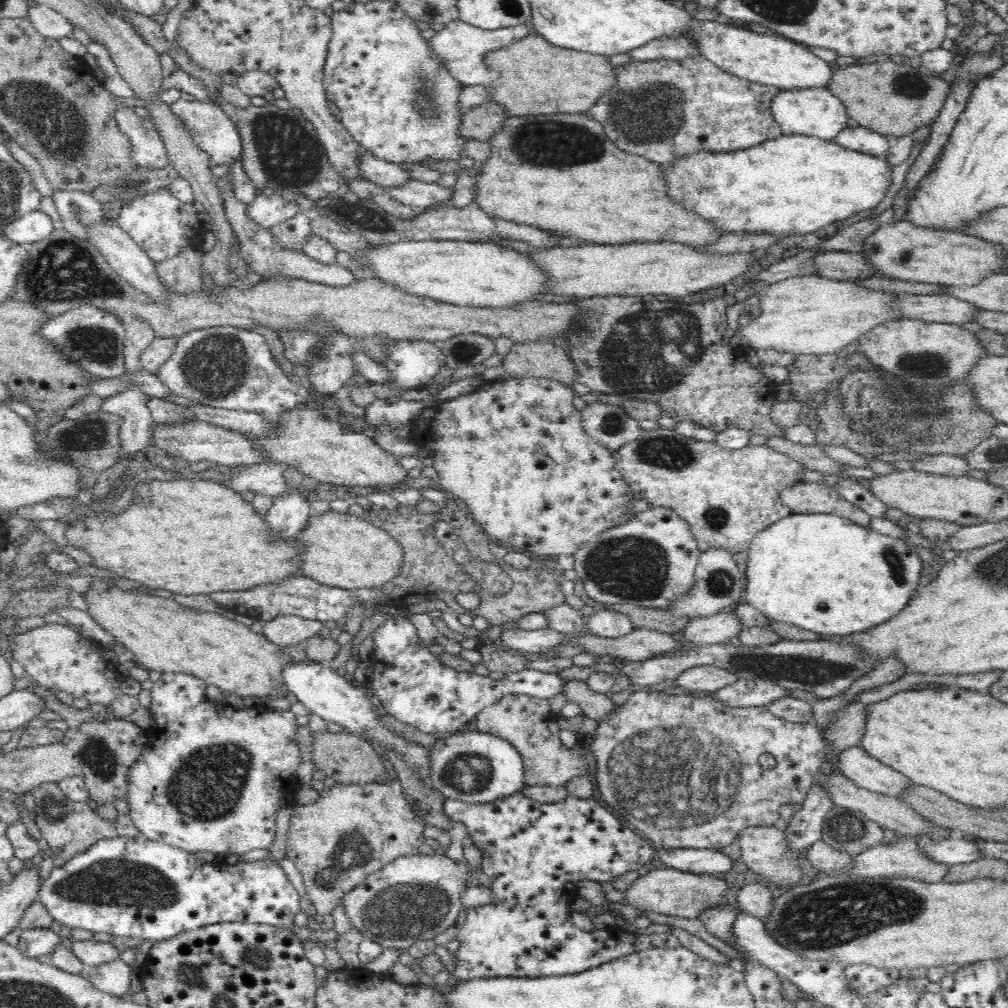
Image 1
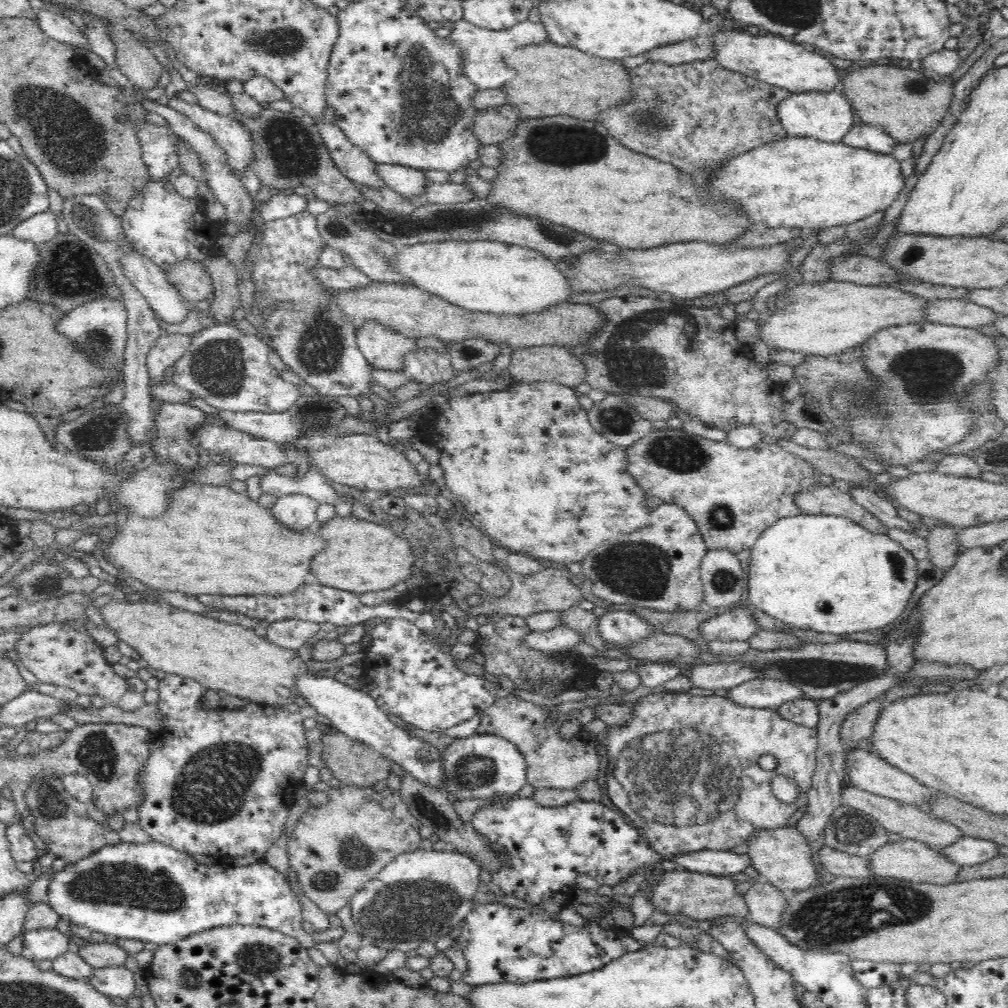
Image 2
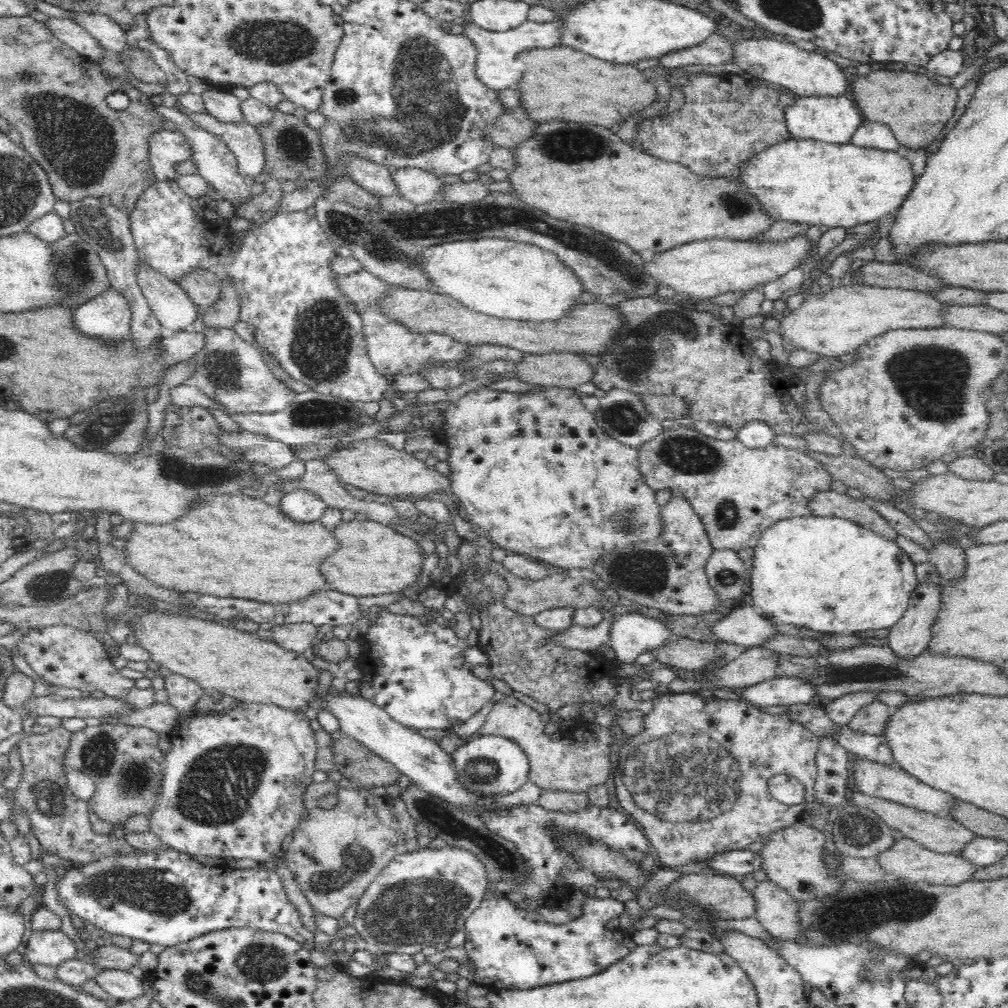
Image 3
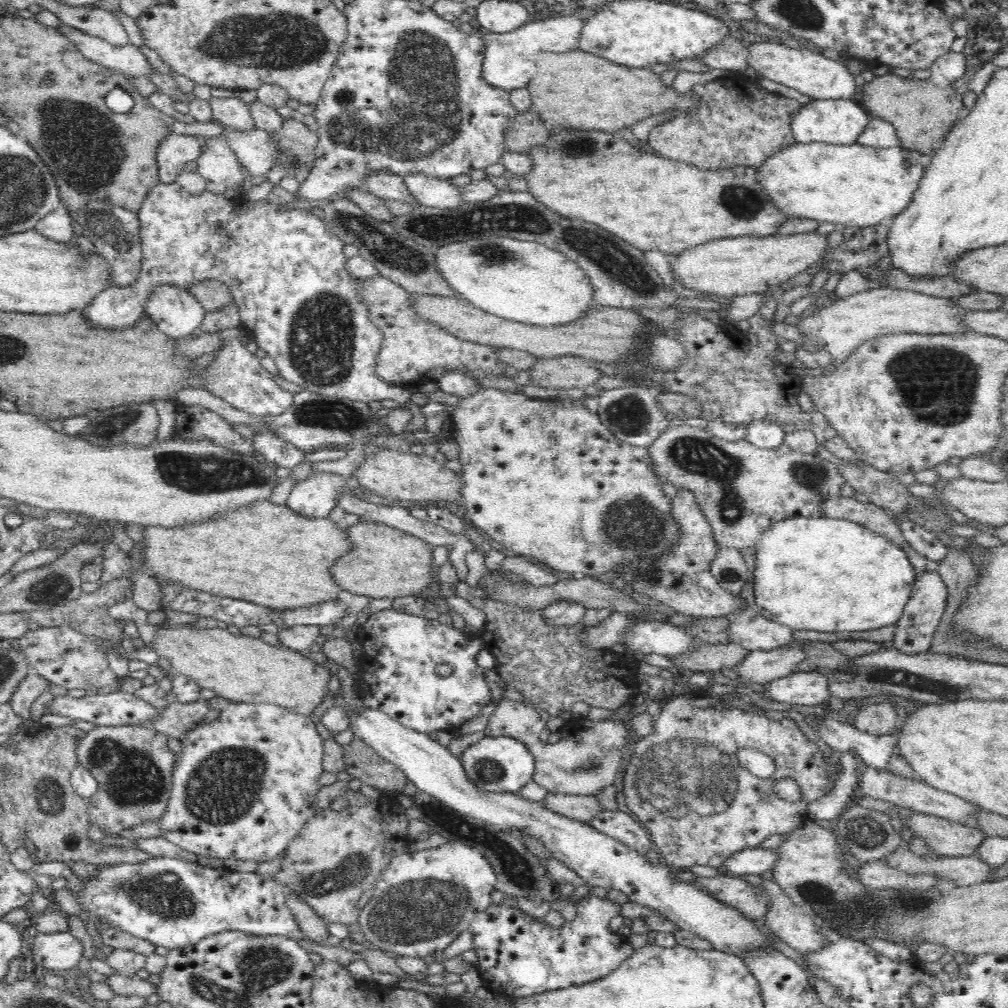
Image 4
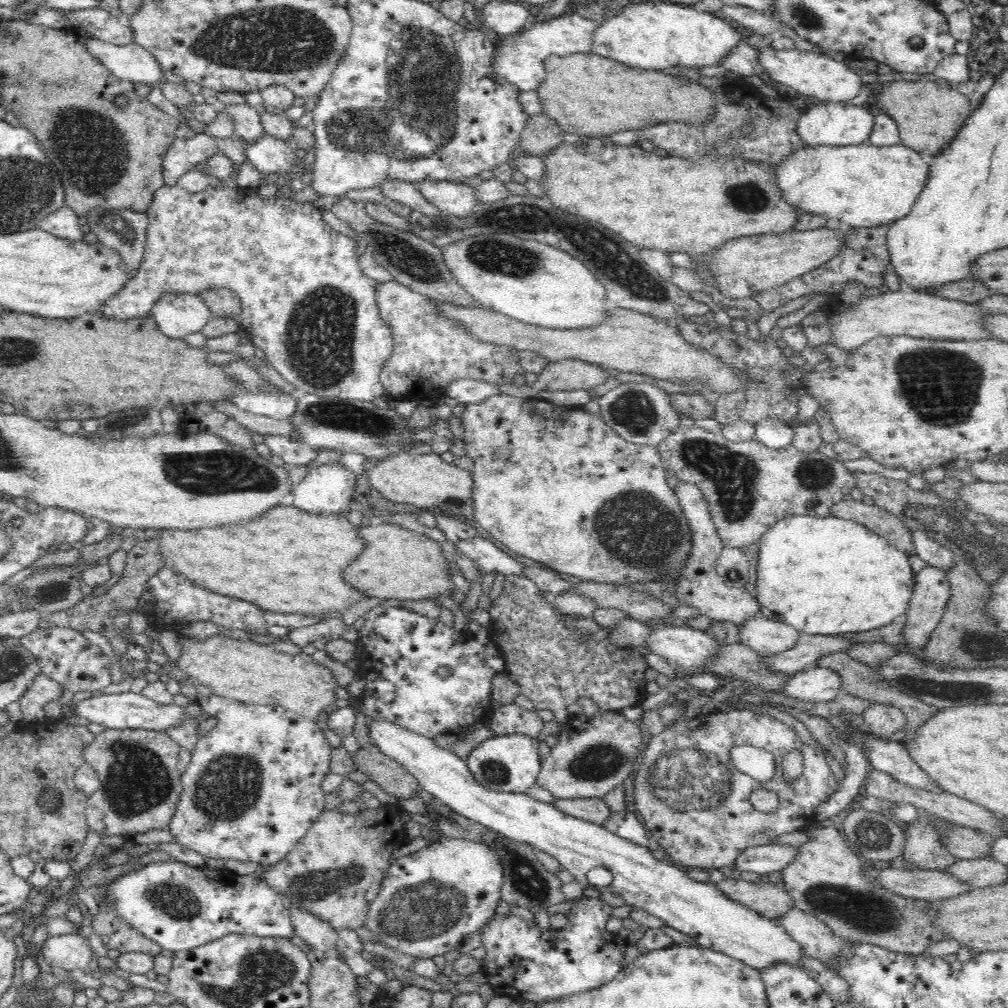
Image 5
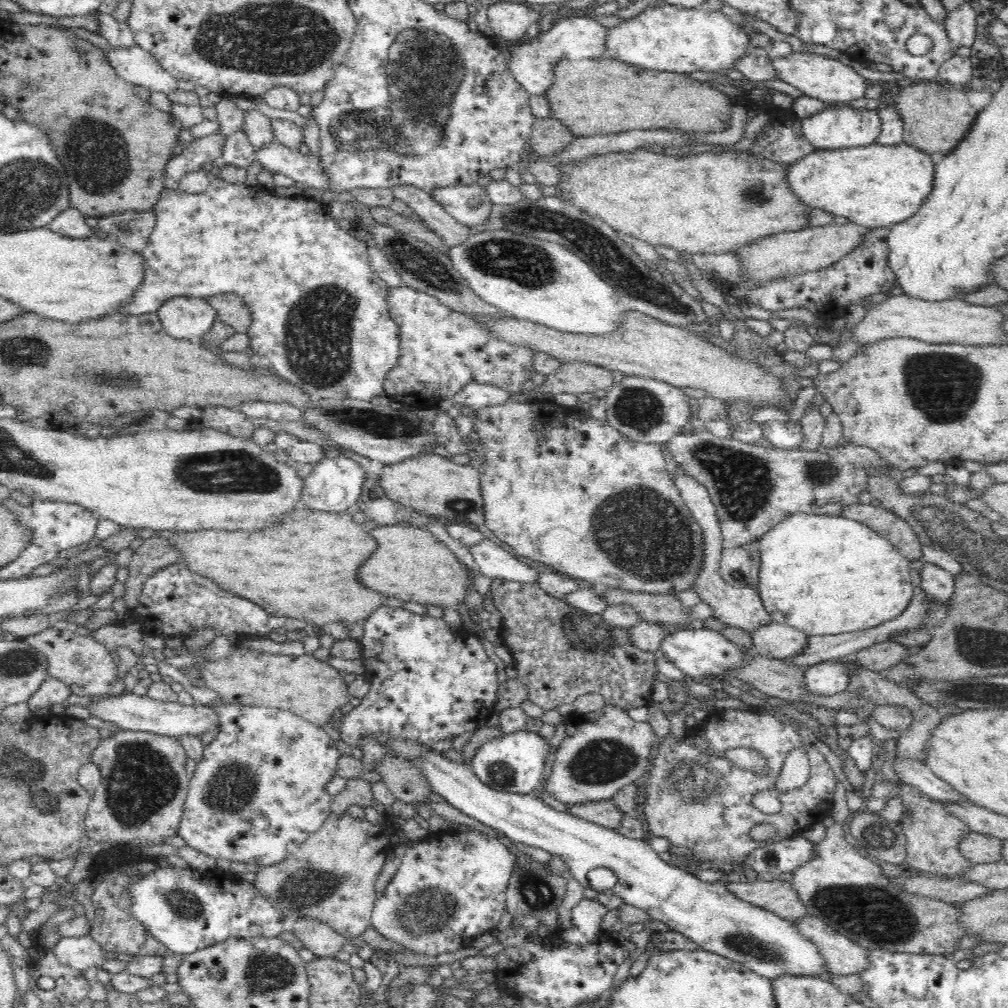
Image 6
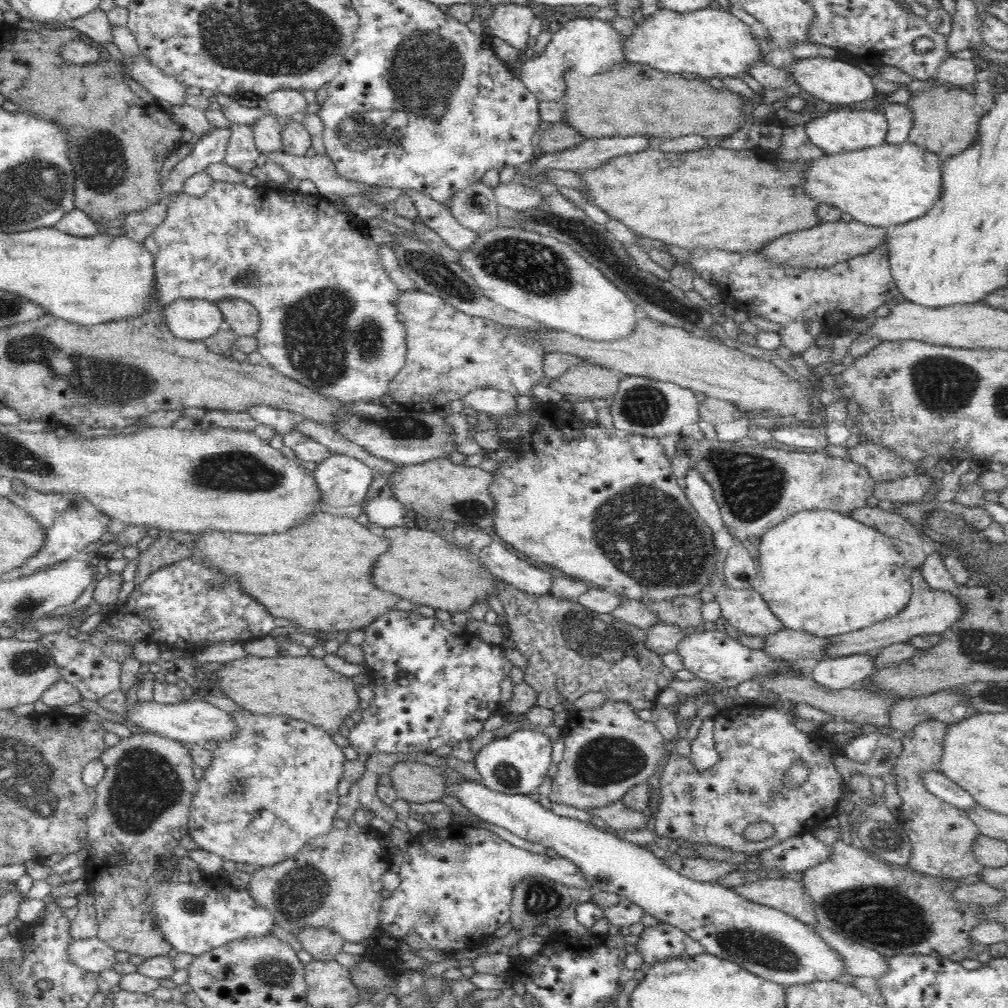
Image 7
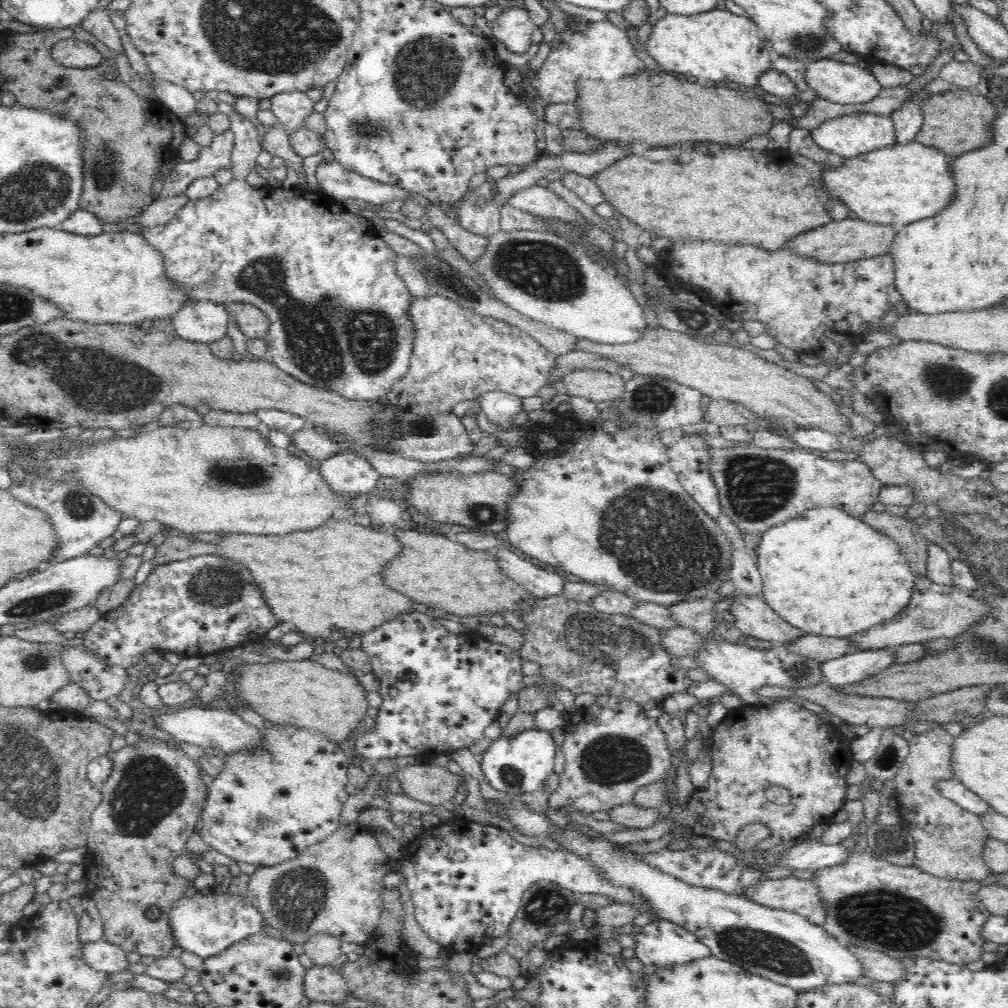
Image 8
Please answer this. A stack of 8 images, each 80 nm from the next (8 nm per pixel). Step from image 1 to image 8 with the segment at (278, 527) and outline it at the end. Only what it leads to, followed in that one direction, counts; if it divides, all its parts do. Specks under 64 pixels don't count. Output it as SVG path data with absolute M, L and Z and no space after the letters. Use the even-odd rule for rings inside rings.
M350 448L321 461L319 469L331 488L341 494L366 495L372 492L381 478L366 457Z

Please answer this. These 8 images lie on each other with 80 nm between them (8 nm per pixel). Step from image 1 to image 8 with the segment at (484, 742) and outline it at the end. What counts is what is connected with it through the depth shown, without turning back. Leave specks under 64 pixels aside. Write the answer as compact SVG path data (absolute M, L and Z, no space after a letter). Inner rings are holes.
M524 730L514 736L500 736L490 744L480 762L484 778L498 791L524 794L543 789L546 778L554 772L556 742L547 730Z

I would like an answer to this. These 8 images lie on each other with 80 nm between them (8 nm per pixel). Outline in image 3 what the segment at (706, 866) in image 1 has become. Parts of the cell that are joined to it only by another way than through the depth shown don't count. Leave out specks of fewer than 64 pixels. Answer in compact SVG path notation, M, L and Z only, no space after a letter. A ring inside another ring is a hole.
M732 850L724 854L716 854L711 862L696 862L699 866L709 866L711 873L742 877L762 870L764 857L762 853L750 850Z

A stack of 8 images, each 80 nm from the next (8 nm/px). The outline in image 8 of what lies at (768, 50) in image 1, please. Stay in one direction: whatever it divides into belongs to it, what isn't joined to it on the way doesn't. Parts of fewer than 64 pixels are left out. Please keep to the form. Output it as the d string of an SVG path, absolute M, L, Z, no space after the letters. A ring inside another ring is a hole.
M822 60L808 66L808 86L818 96L836 104L870 102L881 94L884 87L868 68L854 63Z

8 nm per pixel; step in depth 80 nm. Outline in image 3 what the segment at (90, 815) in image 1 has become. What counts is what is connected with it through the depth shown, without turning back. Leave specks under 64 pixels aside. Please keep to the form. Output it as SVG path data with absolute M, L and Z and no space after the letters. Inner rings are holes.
M54 726L49 732L33 733L24 737L18 744L18 756L24 765L21 780L16 790L8 790L6 802L11 810L22 810L30 820L31 831L42 847L42 852L72 861L82 866L112 858L128 856L136 849L126 841L111 834L96 834L91 827L89 803L78 798L68 789L66 774L68 748L74 732L62 726Z

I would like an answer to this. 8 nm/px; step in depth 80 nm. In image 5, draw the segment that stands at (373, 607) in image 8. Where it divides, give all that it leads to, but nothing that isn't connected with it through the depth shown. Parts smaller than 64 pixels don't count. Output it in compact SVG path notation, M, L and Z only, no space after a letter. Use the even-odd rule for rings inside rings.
M294 505L284 506L272 510L268 515L265 515L264 519L249 523L248 526L232 526L230 530L228 528L202 528L202 530L160 530L160 536L157 536L157 540L161 540L163 547L163 554L167 556L167 561L170 561L172 569L179 570L188 579L192 579L196 585L207 586L208 588L215 590L218 594L228 595L231 597L241 598L252 604L258 605L263 610L275 614L294 614L304 617L317 617L318 619L324 619L325 617L338 617L342 618L346 610L350 610L354 604L358 602L364 602L368 600L370 595L364 593L363 590L356 589L355 586L348 586L348 581L344 578L344 570L352 565L362 554L367 550L367 541L360 535L359 527L354 526L348 516L344 514L311 514L306 510L299 510Z

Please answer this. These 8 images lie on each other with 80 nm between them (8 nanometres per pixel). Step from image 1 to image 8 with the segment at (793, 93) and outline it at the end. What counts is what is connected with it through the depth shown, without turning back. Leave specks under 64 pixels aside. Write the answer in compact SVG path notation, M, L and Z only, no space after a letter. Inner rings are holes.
M844 114L836 120L828 120L811 131L814 141L824 150L846 158L856 158L876 149L884 149L897 144L896 127L890 116L876 114Z

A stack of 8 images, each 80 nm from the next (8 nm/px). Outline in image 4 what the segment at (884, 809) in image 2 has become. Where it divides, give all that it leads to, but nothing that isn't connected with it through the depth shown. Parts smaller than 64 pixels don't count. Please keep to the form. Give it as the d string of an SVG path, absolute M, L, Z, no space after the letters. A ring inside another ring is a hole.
M915 811L909 814L909 819L906 820L904 824L910 827L912 834L916 833L916 835L926 837L934 851L938 851L938 853L948 857L977 856L980 846L982 846L984 840L989 837L986 831L982 831L982 829L978 827L971 827L960 824L959 822L946 820L936 815L920 814Z

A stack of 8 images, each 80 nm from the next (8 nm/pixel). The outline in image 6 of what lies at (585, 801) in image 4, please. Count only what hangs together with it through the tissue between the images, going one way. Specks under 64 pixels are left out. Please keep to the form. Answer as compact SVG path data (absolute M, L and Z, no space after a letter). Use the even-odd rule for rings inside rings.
M614 799L602 802L588 802L588 804L568 805L572 814L599 824L604 828L617 831L629 814L618 807Z

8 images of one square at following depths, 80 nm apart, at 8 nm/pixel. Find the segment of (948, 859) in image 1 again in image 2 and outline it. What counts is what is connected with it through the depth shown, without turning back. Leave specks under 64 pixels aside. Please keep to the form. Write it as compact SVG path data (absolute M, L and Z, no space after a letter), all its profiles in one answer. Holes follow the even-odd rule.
M964 836L960 838L954 846L948 846L940 850L950 859L968 866L984 864L1000 856L1000 845L992 840L976 838L973 836Z

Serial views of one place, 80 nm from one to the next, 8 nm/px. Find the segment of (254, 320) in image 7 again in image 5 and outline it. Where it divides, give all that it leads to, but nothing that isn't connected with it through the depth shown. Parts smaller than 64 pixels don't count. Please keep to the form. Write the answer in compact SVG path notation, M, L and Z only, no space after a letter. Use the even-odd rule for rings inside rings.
M228 289L206 290L198 296L210 307L217 318L231 318L241 328L242 303L240 297Z

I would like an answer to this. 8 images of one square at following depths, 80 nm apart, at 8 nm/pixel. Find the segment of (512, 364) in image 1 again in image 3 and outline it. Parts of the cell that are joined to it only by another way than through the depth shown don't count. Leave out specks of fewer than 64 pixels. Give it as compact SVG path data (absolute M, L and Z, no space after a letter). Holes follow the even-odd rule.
M573 353L524 354L524 360L515 364L517 378L543 389L558 387L575 389L591 382L594 366Z

